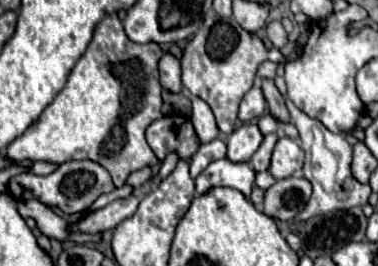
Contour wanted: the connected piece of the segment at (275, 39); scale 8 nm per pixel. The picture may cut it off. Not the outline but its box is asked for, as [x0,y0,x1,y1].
[266,21,288,49]

